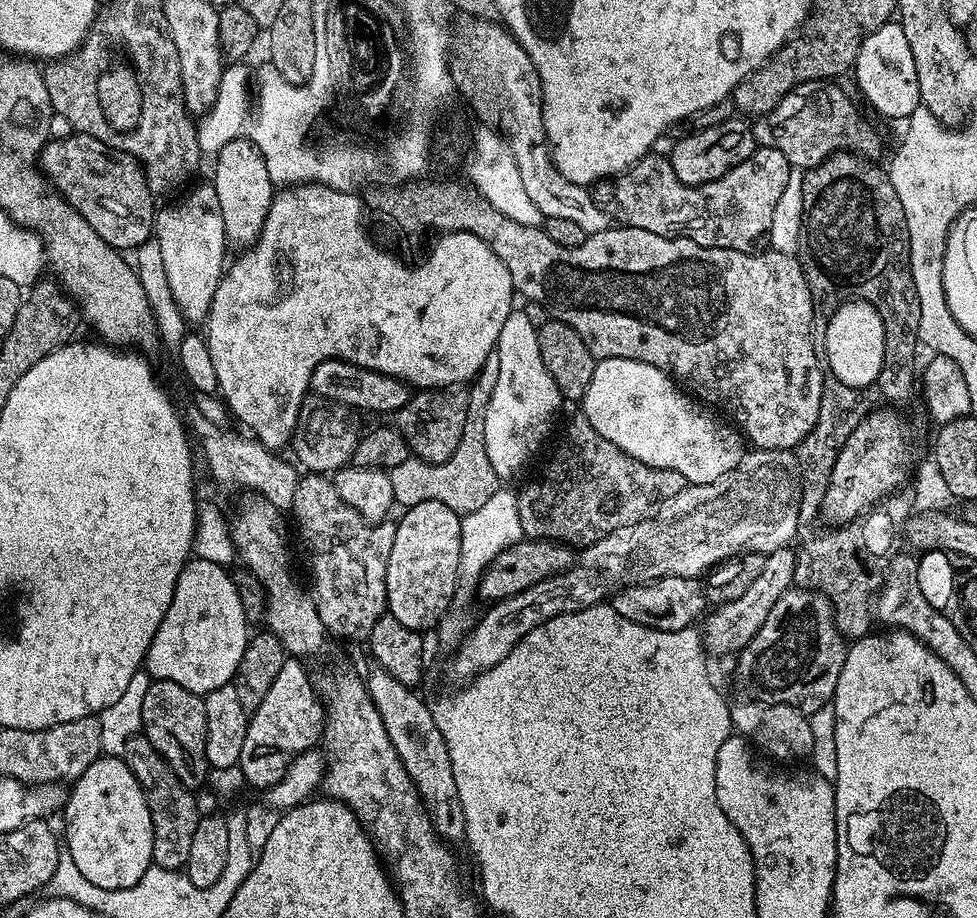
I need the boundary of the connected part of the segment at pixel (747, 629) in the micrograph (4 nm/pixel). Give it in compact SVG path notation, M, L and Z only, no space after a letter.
M791 547L779 548L767 553L762 571L759 572L758 578L754 578L754 582L750 582L746 594L734 598L734 602L713 607L707 613L703 621L705 624L704 628L702 627L702 641L705 653L709 657L728 655L731 657L733 654L739 654L751 642L754 634L758 634L762 622L766 622L770 610L774 610L774 602L778 602L778 598L782 598L782 594L793 587L792 571L795 565L796 553Z

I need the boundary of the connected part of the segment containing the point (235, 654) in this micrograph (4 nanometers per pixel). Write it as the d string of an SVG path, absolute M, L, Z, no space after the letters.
M189 559L174 586L174 598L143 667L152 680L169 680L186 686L186 690L207 694L218 686L231 684L248 645L250 625L242 614L242 602L232 581L232 572L214 562Z

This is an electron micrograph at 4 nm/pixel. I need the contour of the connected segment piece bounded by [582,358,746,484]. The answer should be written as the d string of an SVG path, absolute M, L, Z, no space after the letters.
M630 358L597 360L594 378L590 378L590 386L586 386L582 407L582 415L588 419L590 426L594 426L594 430L598 430L598 434L602 434L602 438L610 438L614 446L630 454L630 458L646 462L646 466L682 474L688 484L714 482L722 478L722 474L730 474L746 451L745 441L735 427L727 423L719 424L714 417L707 416L703 412L705 409L671 376L667 376L658 366L650 366L646 362Z

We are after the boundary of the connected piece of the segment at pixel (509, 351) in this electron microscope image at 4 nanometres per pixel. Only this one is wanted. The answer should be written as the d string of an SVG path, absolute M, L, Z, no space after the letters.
M514 310L502 322L502 334L498 334L498 382L494 382L494 394L486 406L484 441L486 458L494 466L494 474L501 481L516 476L532 460L547 438L548 423L562 405L562 397L550 370L542 362L542 350L538 346L538 331L529 323L522 310Z

